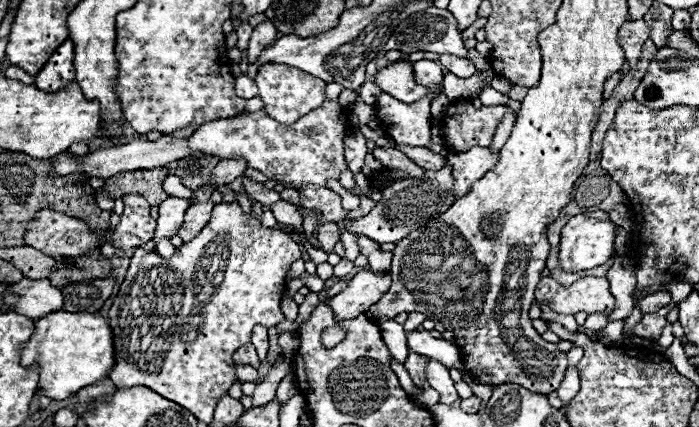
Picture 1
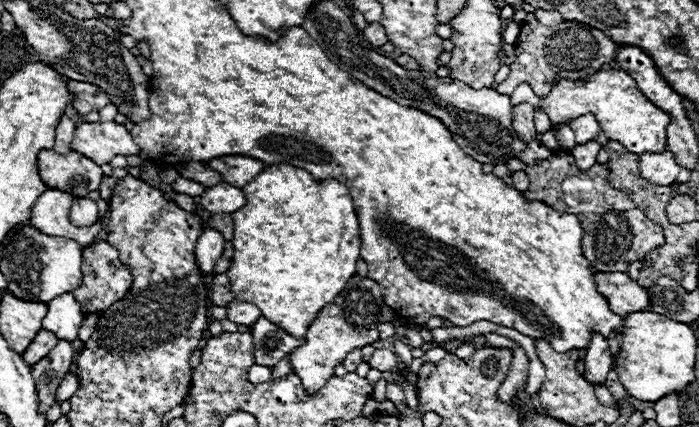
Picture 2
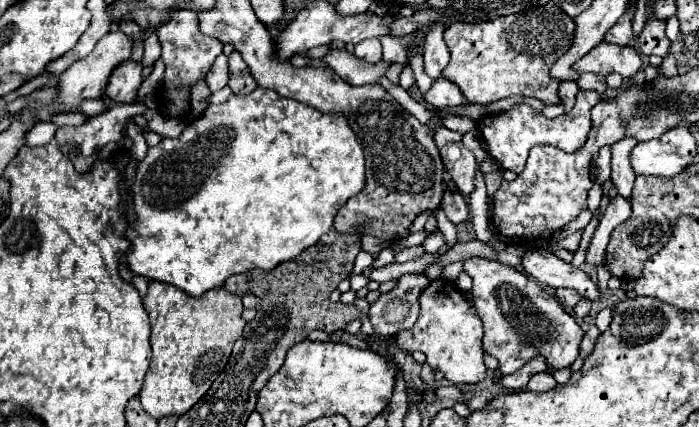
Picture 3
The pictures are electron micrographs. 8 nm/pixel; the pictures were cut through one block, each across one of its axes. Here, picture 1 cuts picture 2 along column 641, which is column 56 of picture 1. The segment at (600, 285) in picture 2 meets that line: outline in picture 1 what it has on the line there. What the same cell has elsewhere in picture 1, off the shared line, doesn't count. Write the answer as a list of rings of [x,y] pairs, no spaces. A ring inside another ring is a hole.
[[[24,278],[10,288],[20,294],[20,300],[12,310],[20,312],[22,316],[38,320],[50,312],[62,310],[62,292],[58,286],[52,286],[50,280]]]

